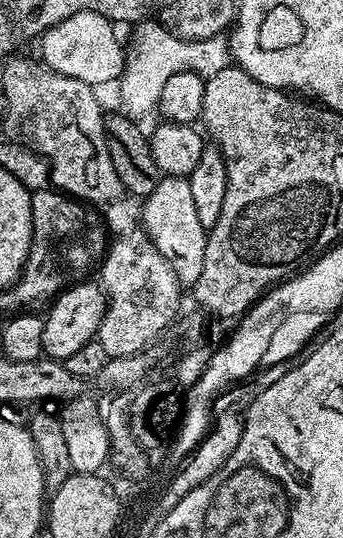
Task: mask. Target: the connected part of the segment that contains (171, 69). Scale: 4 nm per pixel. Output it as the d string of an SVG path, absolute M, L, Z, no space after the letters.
M141 20L135 26L136 42L127 52L124 71L120 75L120 101L123 112L128 115L144 113L153 108L162 95L162 87L166 87L166 79L170 75L178 75L182 71L196 73L199 77L210 78L218 71L229 68L230 50L223 36L210 37L201 41L184 41L177 37L171 29L165 27L159 20Z

